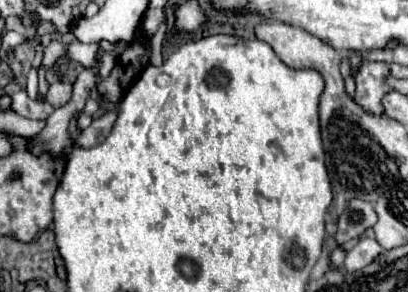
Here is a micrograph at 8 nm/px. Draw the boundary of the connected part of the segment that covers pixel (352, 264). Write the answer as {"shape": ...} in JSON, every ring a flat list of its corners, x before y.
{"shape":[[361,239,345,257,345,269,347,271,359,271,361,267,367,267,369,263,373,263,373,259,377,259,377,255,381,255,383,247,375,241,375,239]]}

